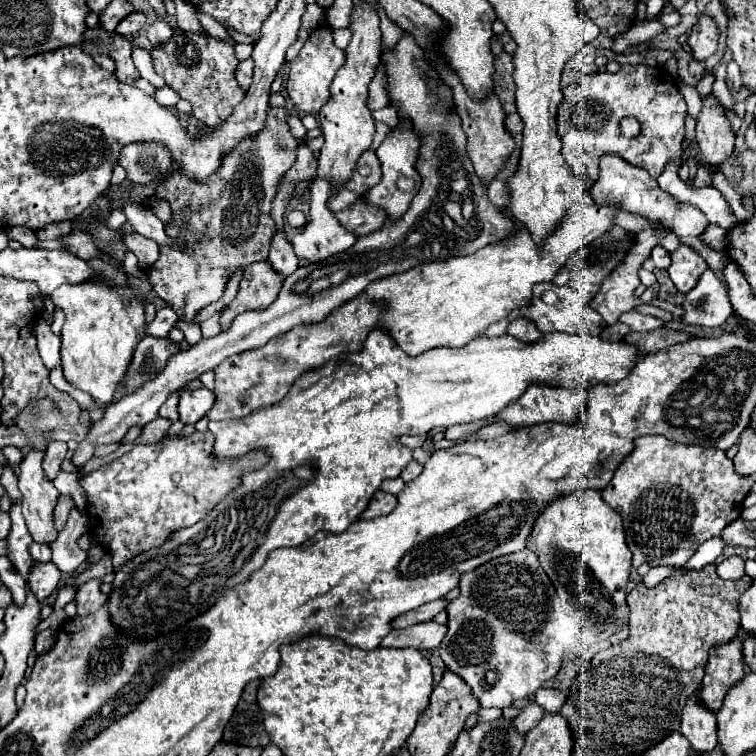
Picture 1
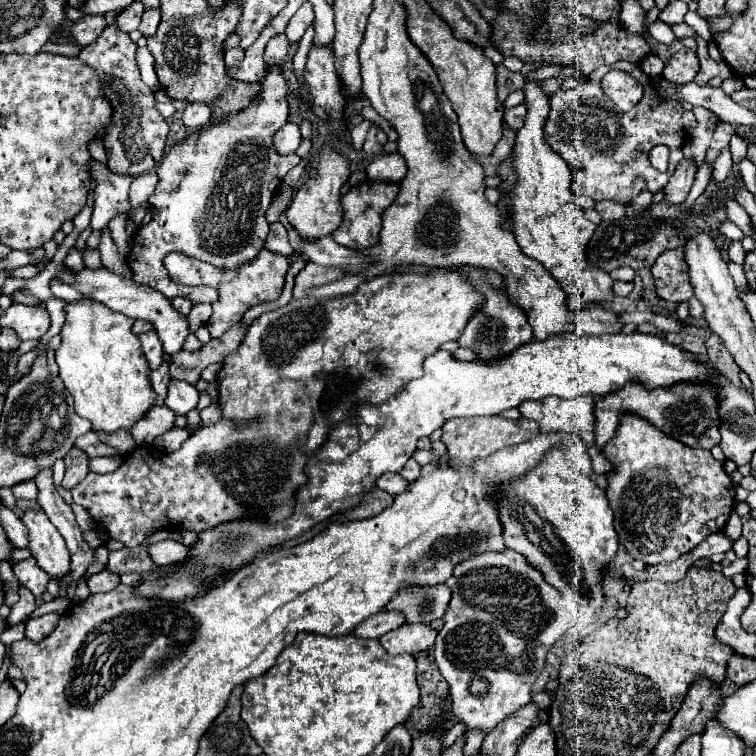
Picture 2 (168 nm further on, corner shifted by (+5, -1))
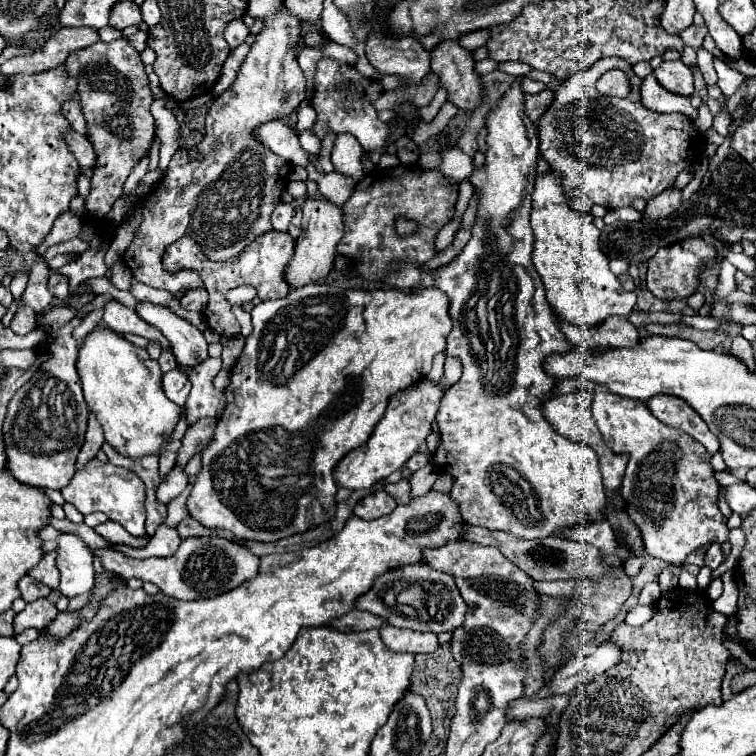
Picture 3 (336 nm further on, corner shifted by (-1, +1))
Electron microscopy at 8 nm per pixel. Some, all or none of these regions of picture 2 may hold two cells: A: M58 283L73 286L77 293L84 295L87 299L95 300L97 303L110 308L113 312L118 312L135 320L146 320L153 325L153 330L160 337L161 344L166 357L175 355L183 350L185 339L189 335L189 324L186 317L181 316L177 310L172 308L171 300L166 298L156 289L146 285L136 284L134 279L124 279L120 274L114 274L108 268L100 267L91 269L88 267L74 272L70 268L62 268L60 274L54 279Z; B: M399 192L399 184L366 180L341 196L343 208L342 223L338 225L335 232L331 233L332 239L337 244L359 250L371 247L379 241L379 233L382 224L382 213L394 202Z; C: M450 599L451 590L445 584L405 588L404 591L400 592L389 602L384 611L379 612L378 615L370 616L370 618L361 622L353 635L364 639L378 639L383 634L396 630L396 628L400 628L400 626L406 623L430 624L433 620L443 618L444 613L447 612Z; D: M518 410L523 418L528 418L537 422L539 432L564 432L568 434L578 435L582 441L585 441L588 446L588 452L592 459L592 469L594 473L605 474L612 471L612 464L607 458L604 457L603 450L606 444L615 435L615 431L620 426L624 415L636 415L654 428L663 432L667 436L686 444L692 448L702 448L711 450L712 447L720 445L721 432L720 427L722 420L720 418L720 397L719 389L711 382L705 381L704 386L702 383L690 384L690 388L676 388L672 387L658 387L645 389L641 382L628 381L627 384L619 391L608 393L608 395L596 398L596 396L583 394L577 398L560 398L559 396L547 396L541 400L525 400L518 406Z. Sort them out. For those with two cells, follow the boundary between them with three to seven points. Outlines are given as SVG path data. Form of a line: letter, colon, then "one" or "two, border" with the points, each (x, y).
A: one
B: one
C: two, border (385, 609), (399, 610), (404, 615), (406, 622)
D: two, border (596, 398), (593, 405), (594, 444), (601, 452)

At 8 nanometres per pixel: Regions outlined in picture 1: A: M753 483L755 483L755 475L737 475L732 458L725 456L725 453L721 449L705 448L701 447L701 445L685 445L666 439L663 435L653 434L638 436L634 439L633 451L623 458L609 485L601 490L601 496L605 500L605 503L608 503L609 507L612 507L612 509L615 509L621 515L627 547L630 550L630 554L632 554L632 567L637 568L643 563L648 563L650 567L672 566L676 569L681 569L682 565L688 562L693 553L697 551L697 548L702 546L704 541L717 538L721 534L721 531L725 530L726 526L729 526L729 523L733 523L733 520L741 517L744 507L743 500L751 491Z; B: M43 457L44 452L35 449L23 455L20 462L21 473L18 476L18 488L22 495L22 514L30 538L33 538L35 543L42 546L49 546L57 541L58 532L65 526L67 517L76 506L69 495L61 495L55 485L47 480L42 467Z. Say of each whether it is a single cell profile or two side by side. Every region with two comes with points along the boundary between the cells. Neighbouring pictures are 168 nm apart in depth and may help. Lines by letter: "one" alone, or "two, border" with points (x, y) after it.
A: one
B: two, border (60, 494), (53, 510), (55, 528), (58, 531)

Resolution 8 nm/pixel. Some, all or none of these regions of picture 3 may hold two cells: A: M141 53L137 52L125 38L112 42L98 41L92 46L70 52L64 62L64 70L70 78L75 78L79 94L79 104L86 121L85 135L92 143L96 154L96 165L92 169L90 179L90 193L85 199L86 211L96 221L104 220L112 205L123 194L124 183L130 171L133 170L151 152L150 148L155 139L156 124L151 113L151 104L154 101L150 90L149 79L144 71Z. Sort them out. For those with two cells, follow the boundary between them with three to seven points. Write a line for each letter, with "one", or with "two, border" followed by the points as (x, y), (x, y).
A: one

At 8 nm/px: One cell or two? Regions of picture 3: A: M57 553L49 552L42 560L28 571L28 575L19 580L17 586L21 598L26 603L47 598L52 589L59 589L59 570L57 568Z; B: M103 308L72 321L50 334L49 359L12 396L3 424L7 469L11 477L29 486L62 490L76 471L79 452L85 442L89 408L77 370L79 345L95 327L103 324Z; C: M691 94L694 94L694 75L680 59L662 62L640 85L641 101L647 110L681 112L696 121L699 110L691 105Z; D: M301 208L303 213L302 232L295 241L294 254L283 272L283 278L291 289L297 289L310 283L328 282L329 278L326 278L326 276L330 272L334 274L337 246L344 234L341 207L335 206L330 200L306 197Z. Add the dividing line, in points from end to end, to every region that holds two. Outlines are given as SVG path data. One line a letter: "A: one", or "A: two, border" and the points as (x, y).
A: two, border (28, 575), (41, 582), (53, 588)
B: two, border (85, 317), (72, 331), (72, 336), (79, 344)
C: two, border (653, 73), (654, 78), (666, 89), (677, 95), (689, 97)
D: one

